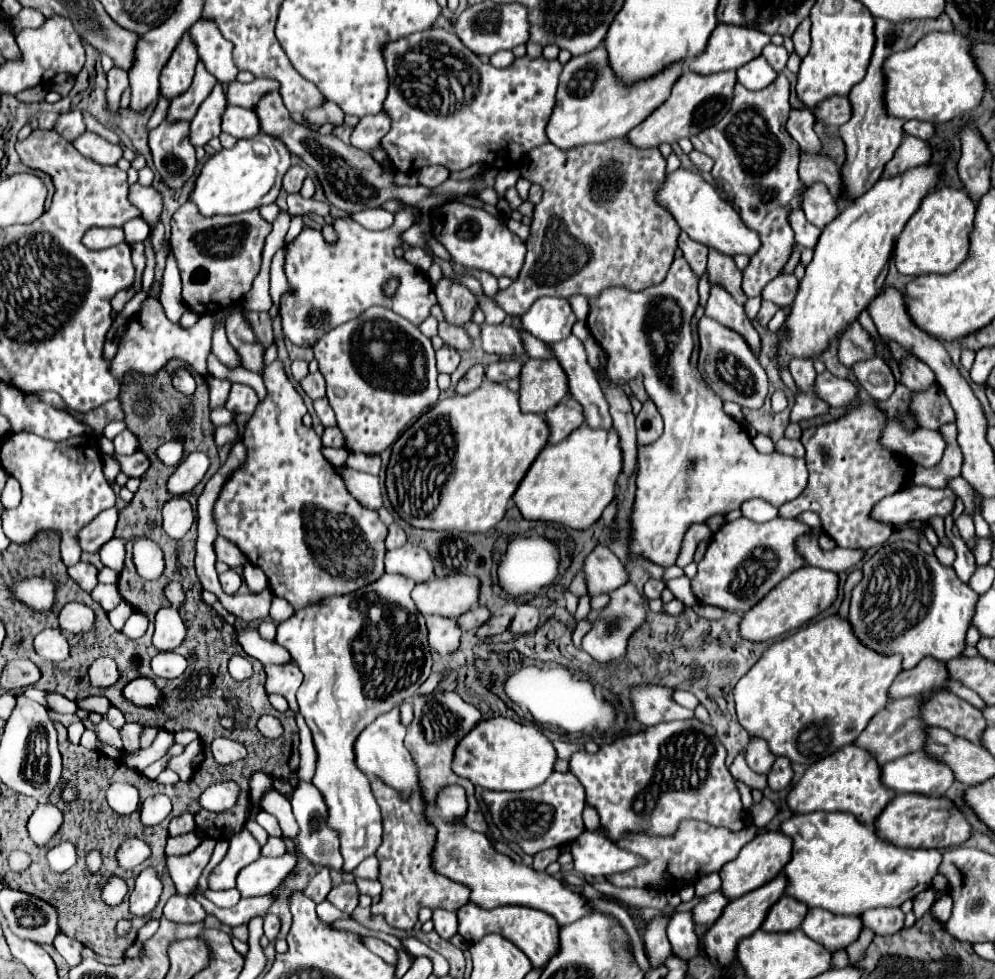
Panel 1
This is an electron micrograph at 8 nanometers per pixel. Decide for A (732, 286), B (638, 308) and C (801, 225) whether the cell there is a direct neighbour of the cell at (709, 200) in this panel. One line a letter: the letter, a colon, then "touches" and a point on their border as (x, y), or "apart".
A: touches (721, 252)
B: apart
C: apart

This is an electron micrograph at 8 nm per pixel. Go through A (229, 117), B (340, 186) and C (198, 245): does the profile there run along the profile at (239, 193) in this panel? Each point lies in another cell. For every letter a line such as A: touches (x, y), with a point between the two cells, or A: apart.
A: touches (249, 137)
B: touches (279, 138)
C: touches (218, 214)

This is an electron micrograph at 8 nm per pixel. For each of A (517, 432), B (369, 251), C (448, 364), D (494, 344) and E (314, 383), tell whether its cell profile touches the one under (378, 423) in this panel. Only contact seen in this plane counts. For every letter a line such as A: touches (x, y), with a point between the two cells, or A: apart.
A: touches (415, 421)
B: touches (364, 311)
C: touches (435, 362)
D: apart
E: touches (325, 382)

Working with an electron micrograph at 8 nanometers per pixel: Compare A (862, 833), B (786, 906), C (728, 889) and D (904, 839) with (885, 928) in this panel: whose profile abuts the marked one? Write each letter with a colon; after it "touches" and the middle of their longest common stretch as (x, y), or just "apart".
A: touches (878, 907)
B: apart
C: apart
D: apart

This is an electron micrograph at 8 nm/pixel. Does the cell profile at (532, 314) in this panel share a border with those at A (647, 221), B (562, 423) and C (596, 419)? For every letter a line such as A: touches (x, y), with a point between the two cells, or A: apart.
A: touches (545, 296)
B: apart
C: touches (561, 339)

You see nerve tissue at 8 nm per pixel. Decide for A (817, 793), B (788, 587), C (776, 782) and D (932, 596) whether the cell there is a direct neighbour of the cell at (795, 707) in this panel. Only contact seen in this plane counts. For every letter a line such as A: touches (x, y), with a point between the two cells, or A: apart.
A: touches (831, 753)
B: touches (791, 632)
C: touches (786, 757)
D: touches (873, 647)

